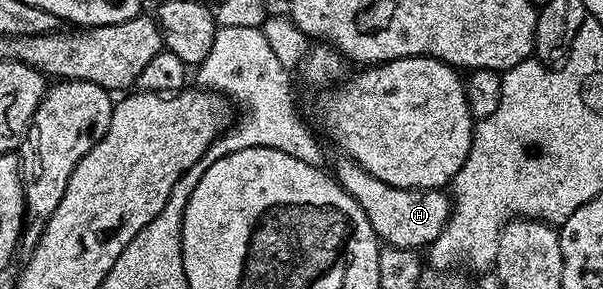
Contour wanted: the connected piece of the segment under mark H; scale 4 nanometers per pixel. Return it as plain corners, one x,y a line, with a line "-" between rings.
345,157
332,168
332,174
345,191
357,201
372,229
383,244
403,249
426,249
440,237
450,220
452,199
445,190
414,191
400,189
372,177
360,164

